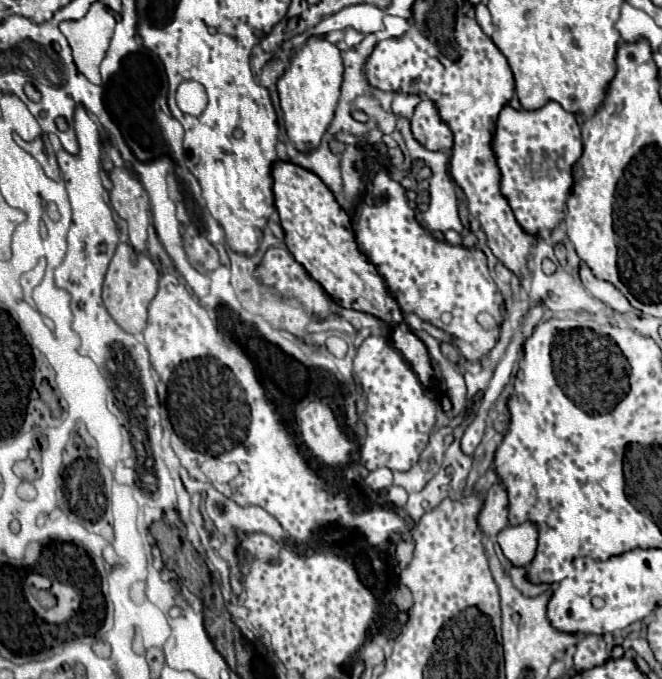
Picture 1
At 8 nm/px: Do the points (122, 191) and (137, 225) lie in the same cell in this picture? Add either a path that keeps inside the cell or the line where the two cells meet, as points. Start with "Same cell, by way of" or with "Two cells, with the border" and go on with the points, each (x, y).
Same cell, by way of (128, 209)

